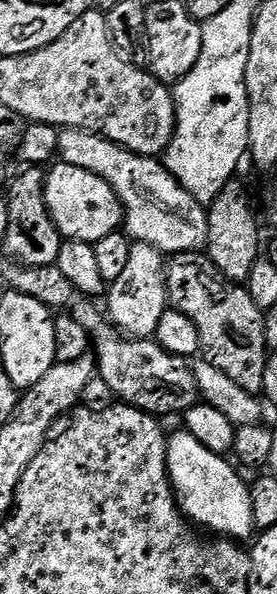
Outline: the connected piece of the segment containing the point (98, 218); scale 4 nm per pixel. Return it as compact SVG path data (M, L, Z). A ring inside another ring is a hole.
M61 160L56 161L51 168L52 170L47 174L45 200L53 224L64 239L94 244L105 240L124 225L125 215L121 200L109 183L101 180L101 176L93 172L85 172L85 168L73 168Z

